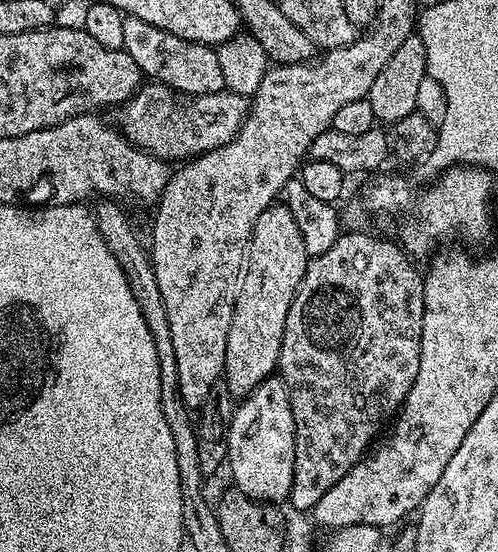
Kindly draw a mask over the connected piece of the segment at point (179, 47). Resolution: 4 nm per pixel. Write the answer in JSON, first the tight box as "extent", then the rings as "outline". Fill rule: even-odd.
{"extent":[122,15,225,94],"outline":[[[125,15],[122,26],[124,51],[138,62],[141,73],[149,81],[164,84],[175,92],[186,94],[214,94],[225,91],[222,65],[218,63],[216,48],[206,44],[195,44],[186,38],[178,38],[178,34],[170,34],[158,26],[150,26],[150,22],[142,22],[142,18]]]}

